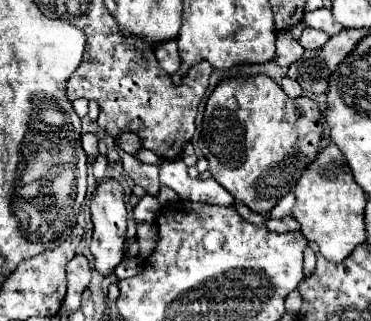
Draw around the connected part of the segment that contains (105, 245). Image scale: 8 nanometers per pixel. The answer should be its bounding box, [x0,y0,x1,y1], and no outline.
[90,180,126,276]

